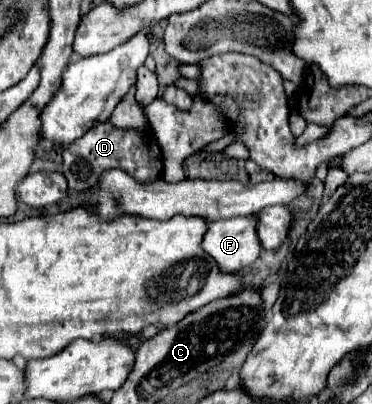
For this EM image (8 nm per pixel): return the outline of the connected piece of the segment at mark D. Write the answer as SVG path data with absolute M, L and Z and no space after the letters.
M102 122L92 126L84 136L76 138L76 142L68 144L62 152L64 156L64 176L68 180L70 190L84 190L84 186L92 186L96 176L100 176L108 168L128 170L128 174L140 178L160 178L162 176L162 148L158 146L154 132L150 126L142 130L134 128L116 128L112 122Z

